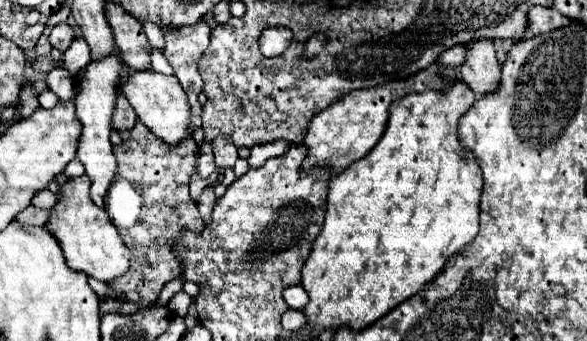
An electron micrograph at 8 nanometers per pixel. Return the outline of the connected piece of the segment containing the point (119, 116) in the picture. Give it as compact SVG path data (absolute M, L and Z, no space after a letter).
M124 94L118 96L118 108L114 114L114 128L116 130L130 130L136 124L136 112L130 106L130 102L126 100Z

